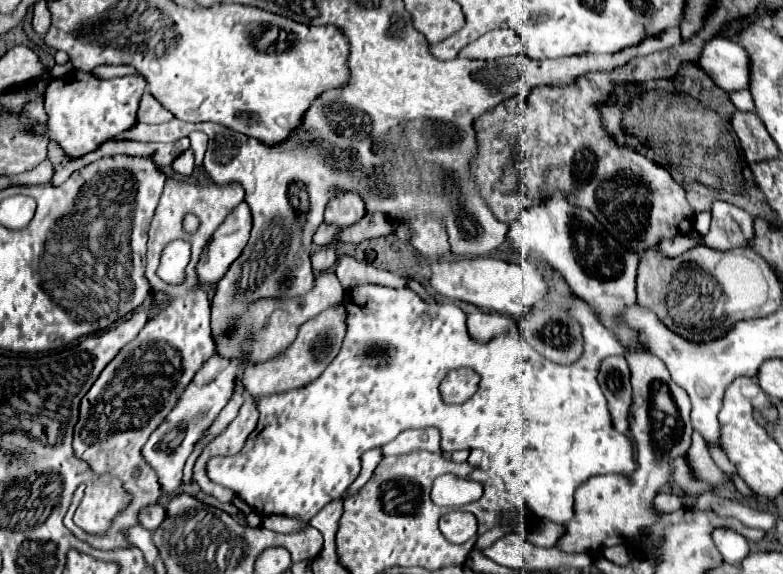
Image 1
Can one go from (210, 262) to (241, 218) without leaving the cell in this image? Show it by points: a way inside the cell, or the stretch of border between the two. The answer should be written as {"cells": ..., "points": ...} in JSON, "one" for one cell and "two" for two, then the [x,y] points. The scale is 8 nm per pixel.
{"cells":"one","points":[[215,249],[241,236]]}

